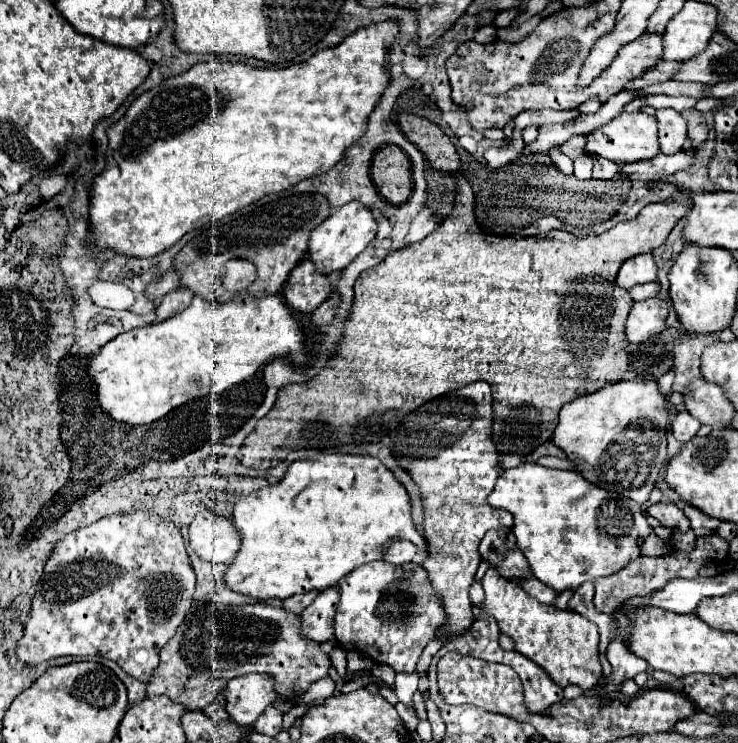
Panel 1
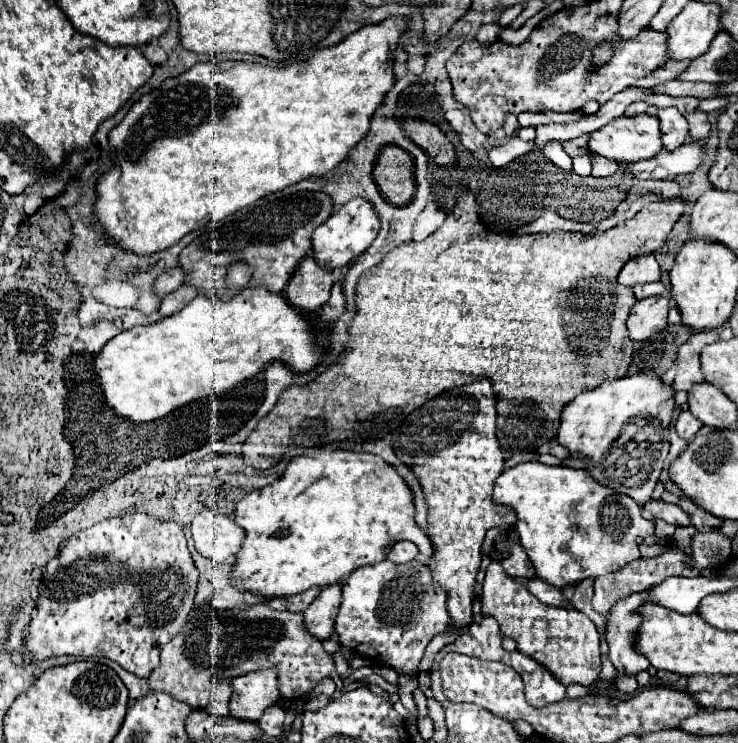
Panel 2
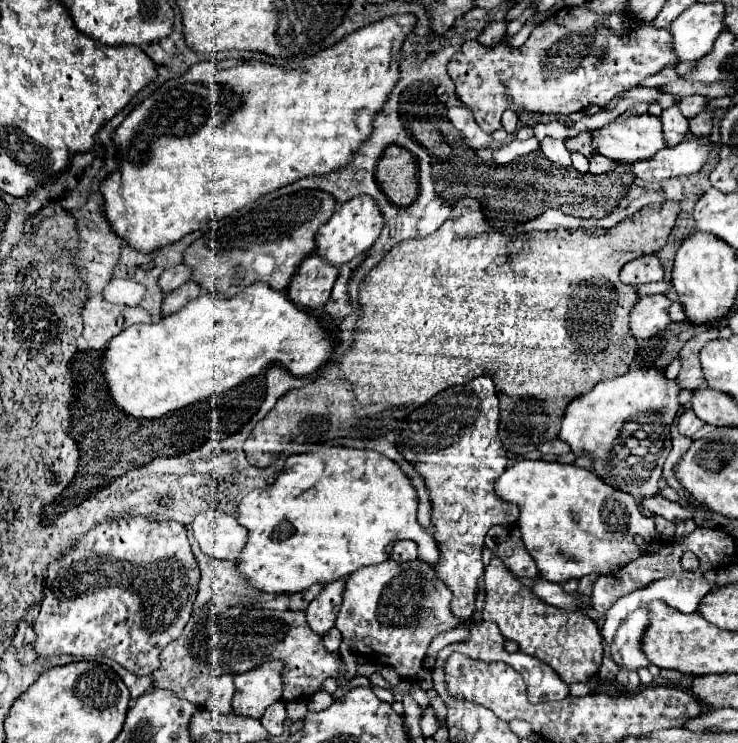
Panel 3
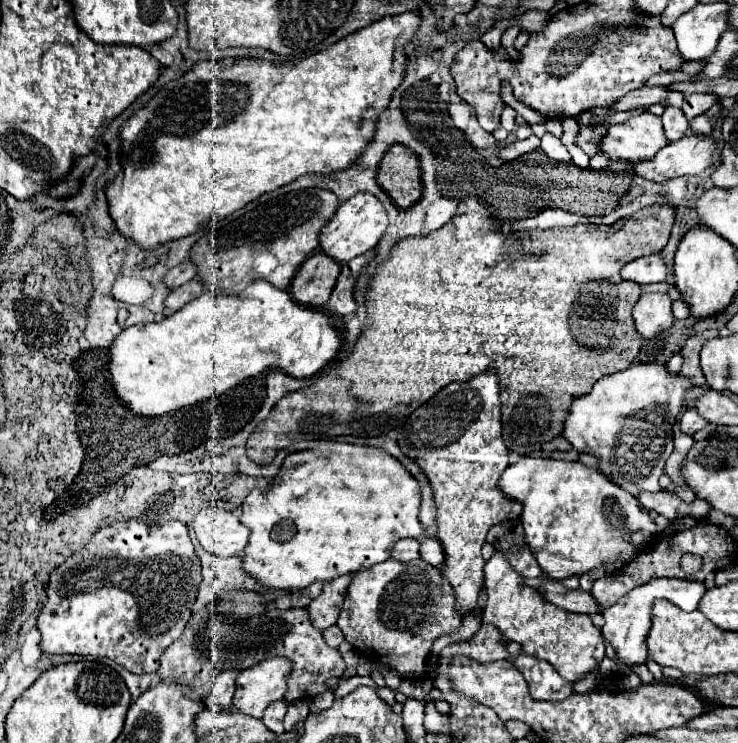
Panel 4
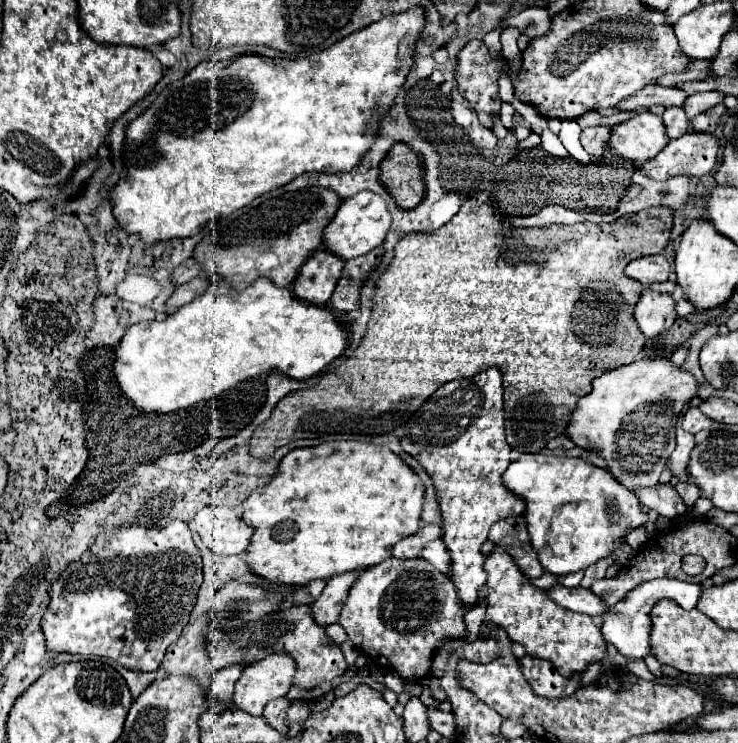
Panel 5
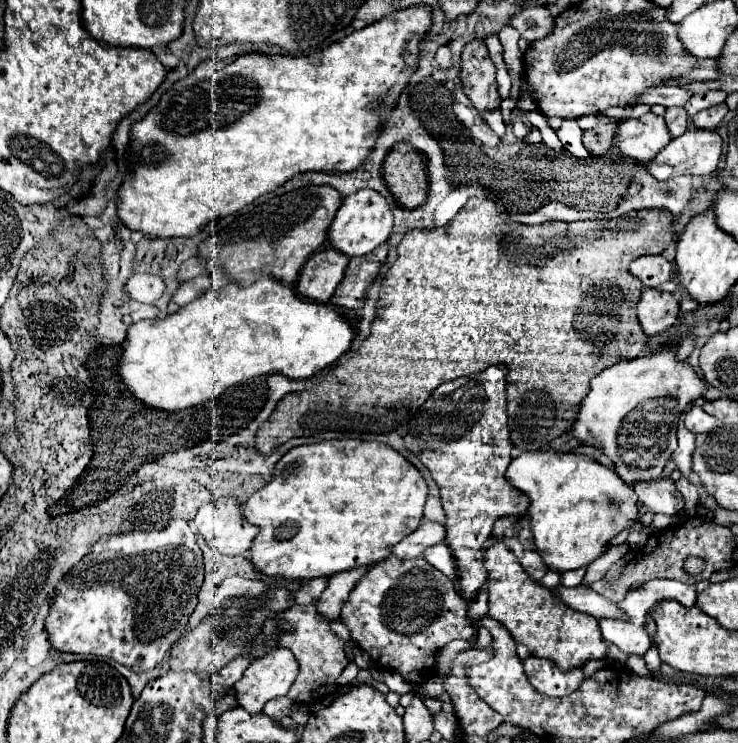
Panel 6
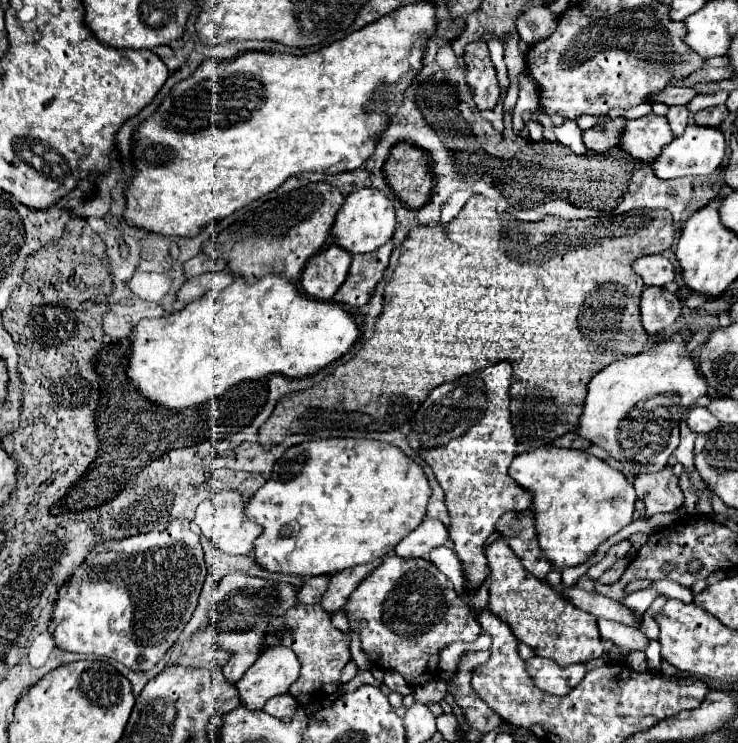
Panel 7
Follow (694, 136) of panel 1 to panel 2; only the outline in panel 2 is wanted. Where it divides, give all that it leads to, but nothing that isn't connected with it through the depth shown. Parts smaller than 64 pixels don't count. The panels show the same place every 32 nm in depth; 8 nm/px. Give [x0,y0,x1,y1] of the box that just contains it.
[686,110,710,142]

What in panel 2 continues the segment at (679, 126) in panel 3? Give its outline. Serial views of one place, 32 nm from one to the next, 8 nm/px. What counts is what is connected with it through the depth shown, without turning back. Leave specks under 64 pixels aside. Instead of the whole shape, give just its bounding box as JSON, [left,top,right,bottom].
[658,108,688,150]

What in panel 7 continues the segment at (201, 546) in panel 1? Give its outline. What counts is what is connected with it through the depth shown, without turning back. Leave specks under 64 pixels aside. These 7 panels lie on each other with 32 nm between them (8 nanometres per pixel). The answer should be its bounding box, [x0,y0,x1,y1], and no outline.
[194,490,262,554]

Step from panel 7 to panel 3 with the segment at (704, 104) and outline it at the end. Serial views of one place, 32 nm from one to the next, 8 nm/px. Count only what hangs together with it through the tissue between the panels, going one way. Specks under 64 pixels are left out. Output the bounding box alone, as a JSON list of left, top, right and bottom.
[678,96,708,118]

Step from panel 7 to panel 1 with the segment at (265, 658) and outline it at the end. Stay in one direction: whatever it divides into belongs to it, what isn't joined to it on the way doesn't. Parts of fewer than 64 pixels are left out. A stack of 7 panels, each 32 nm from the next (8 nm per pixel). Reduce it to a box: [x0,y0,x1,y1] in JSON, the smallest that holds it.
[226,674,276,726]

